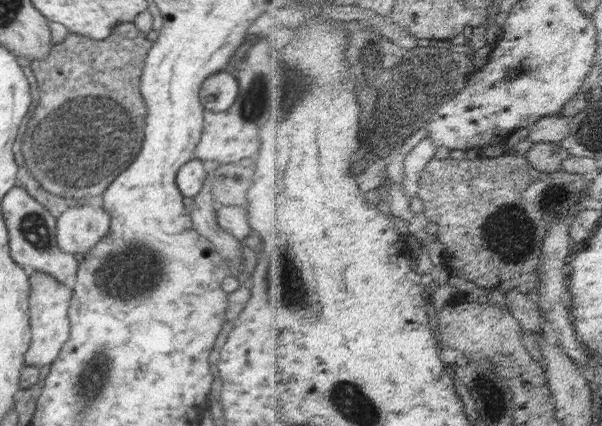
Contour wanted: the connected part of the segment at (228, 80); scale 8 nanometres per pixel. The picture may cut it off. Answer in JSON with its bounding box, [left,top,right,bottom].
[200,69,239,112]

